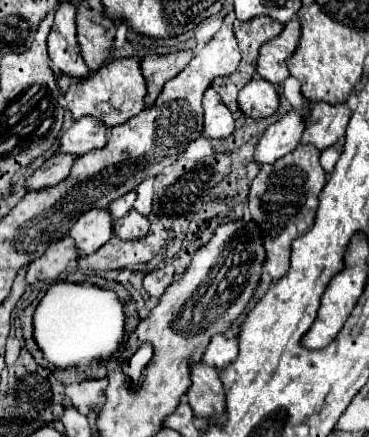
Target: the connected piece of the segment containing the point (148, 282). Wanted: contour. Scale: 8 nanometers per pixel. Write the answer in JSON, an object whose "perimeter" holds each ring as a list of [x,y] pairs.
{"perimeter":[[[166,265],[162,269],[154,269],[144,277],[144,289],[148,291],[150,297],[160,299],[160,295],[166,291],[166,287],[172,283],[174,279],[174,267]]]}

